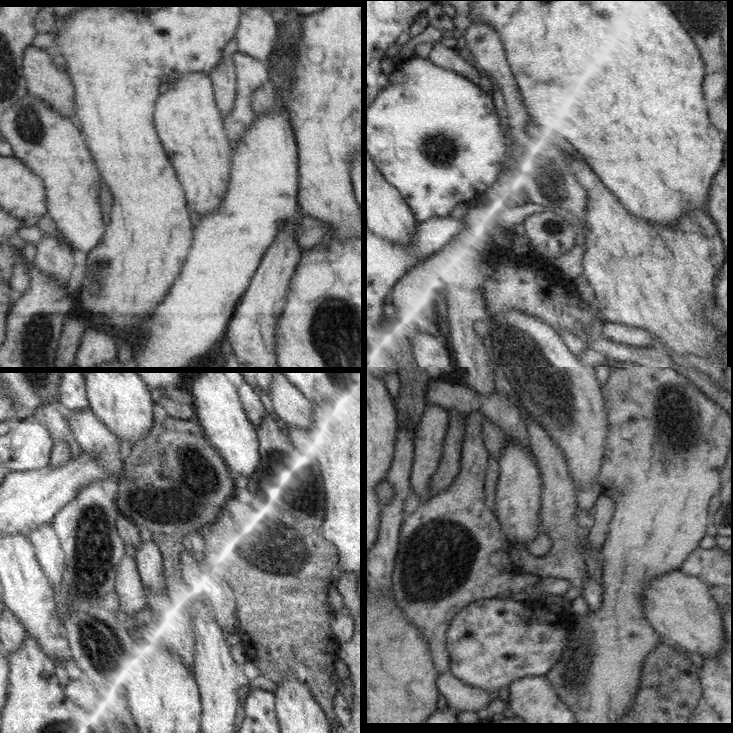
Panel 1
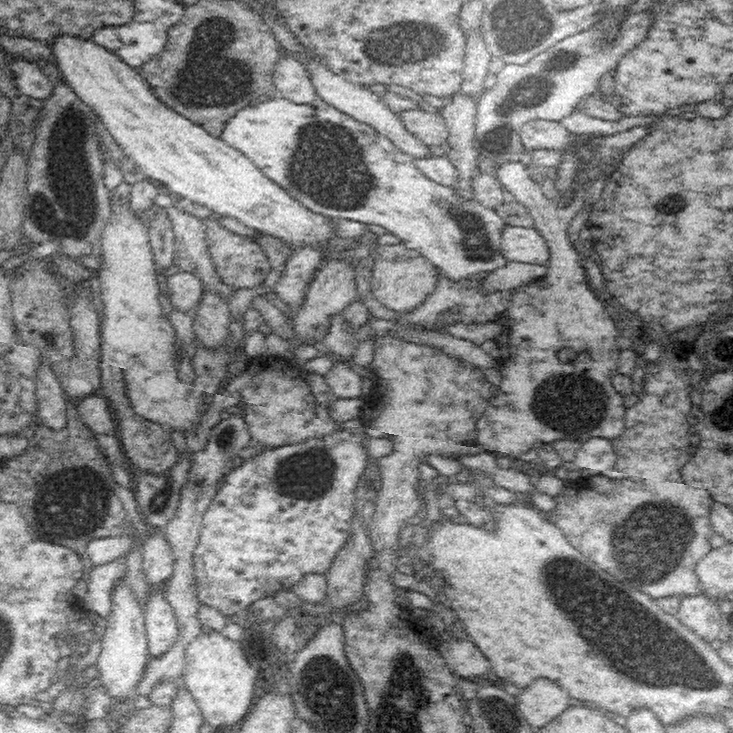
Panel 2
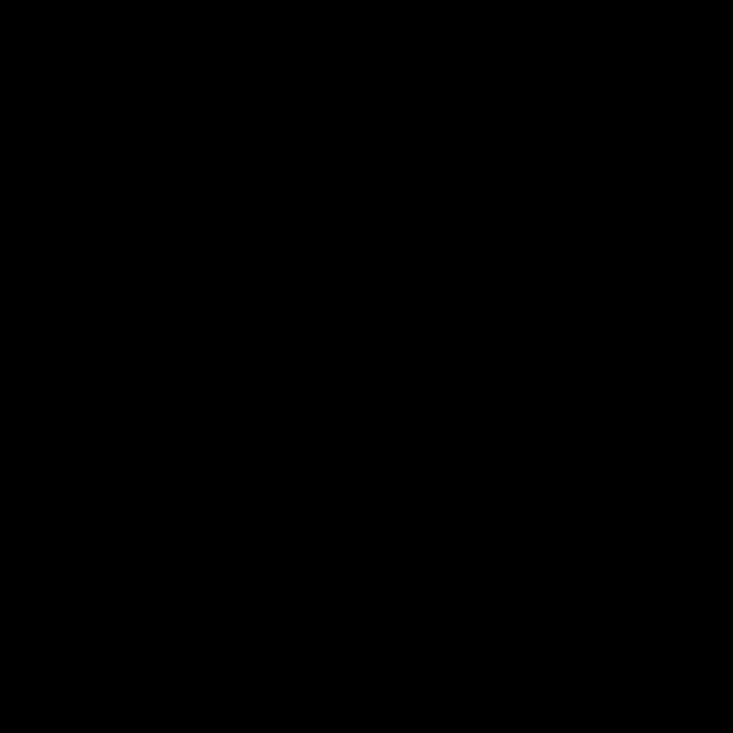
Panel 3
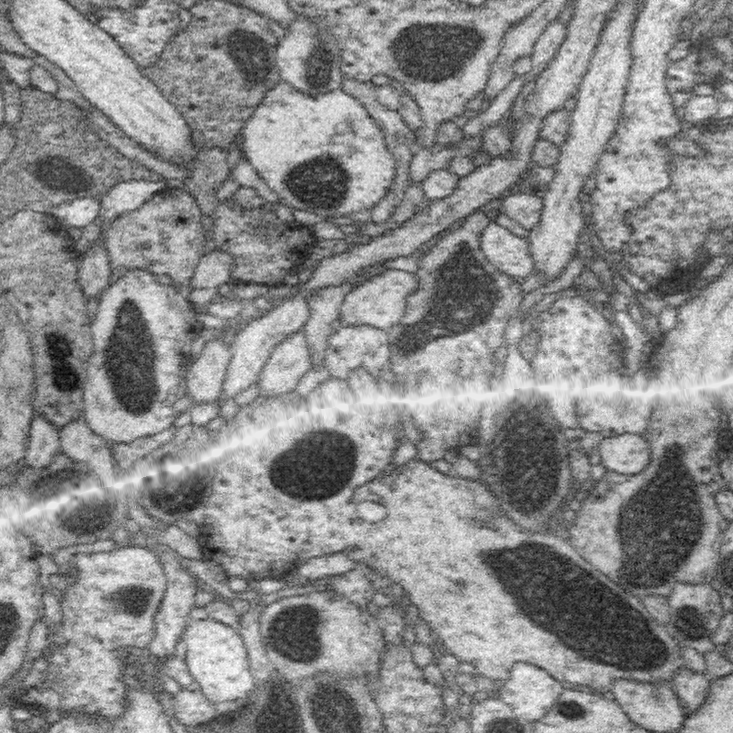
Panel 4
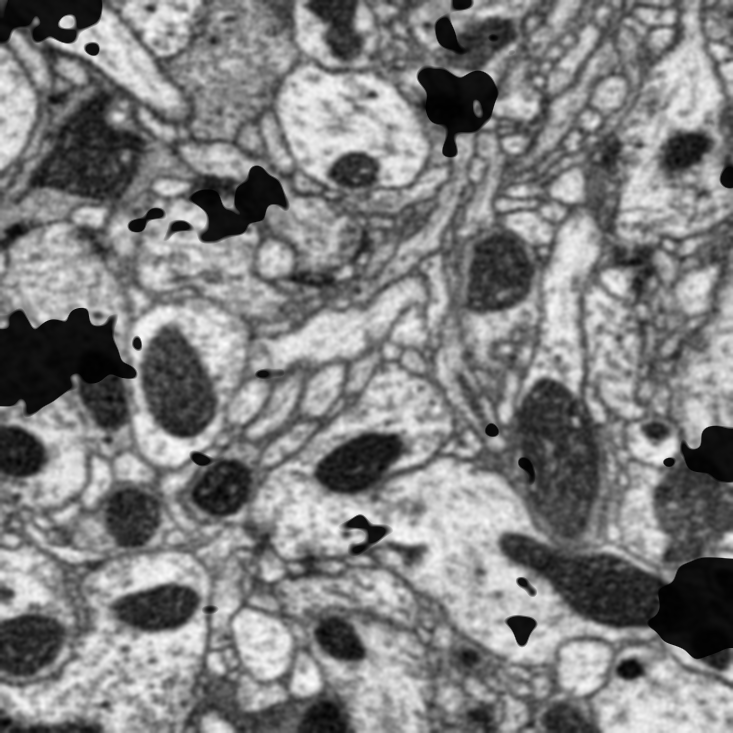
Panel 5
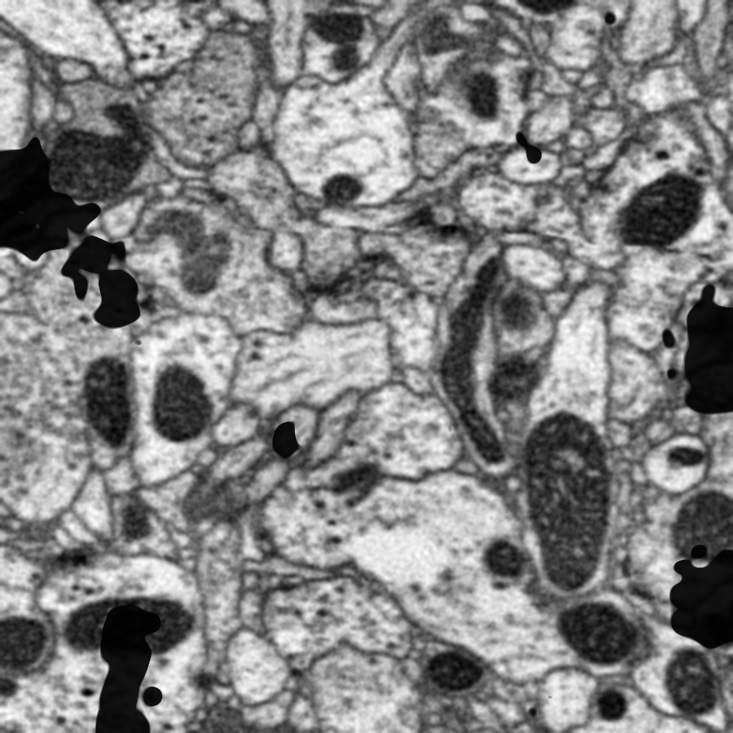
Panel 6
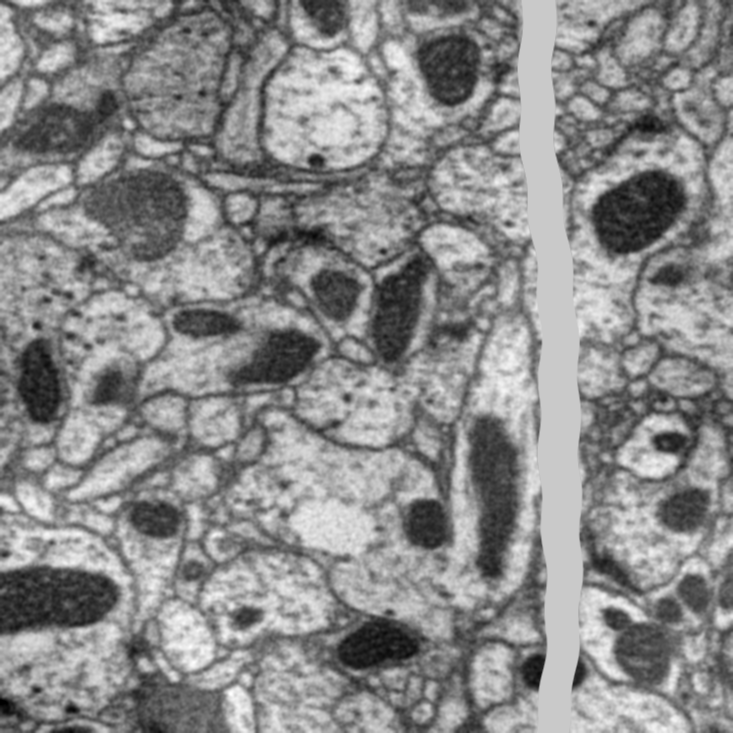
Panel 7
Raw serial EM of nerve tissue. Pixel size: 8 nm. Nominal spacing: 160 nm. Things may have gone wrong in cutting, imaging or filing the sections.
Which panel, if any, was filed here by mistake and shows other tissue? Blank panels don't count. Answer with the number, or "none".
1

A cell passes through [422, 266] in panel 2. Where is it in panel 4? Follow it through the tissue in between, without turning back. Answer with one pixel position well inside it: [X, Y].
[381, 302]

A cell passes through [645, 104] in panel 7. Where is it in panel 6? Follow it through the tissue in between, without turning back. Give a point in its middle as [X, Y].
[606, 125]

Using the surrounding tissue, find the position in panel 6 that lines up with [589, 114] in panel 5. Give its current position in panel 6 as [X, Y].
[577, 148]

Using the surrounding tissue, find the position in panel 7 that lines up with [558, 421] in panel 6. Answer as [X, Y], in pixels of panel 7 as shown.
[487, 399]

